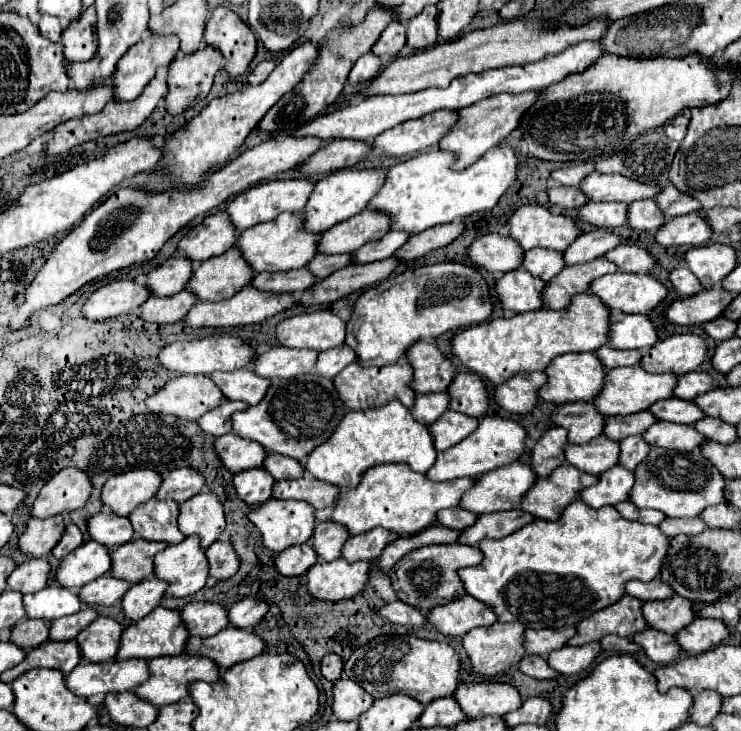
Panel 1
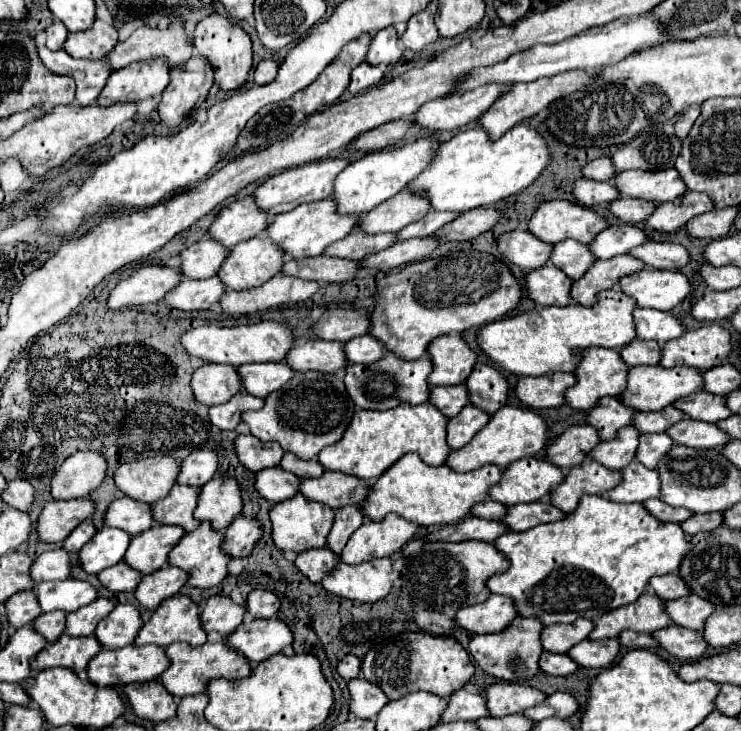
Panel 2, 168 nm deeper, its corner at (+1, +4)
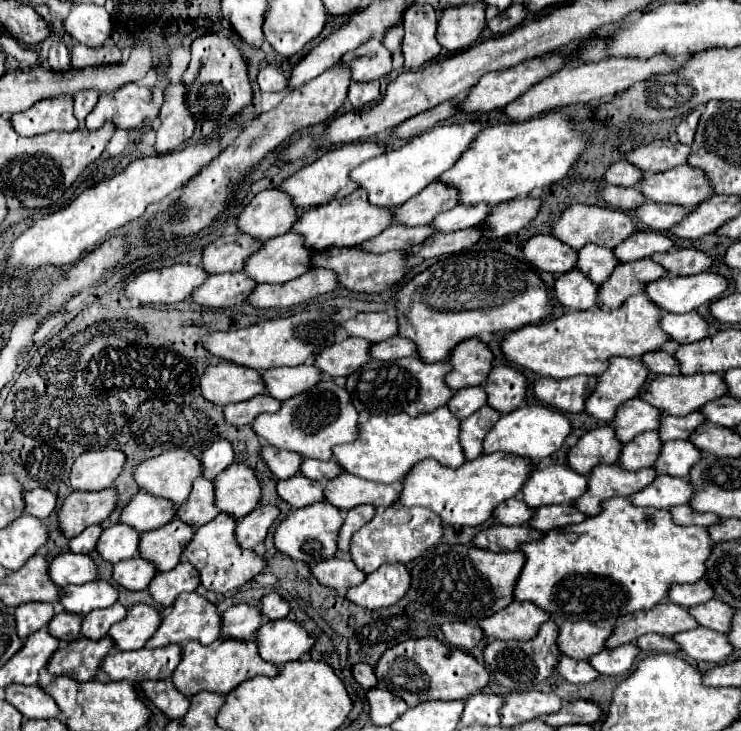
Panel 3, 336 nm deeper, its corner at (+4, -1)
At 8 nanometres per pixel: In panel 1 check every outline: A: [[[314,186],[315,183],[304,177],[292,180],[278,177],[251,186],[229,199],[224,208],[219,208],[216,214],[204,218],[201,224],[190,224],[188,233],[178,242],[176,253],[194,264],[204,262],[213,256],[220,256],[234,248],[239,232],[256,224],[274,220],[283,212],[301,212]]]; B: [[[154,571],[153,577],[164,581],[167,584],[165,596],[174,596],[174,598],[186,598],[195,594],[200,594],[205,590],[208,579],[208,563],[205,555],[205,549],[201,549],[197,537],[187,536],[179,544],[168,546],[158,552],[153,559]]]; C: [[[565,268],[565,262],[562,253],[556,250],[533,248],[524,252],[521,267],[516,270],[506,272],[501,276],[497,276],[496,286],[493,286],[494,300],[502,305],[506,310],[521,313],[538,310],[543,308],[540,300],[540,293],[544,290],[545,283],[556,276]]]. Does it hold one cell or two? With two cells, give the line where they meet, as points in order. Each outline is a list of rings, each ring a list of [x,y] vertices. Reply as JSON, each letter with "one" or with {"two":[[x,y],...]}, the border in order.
{"A":{"two":[[224,208],[229,221],[238,232]]},"B":"one","C":{"two":[[520,267],[533,276],[538,277],[544,283]]}}

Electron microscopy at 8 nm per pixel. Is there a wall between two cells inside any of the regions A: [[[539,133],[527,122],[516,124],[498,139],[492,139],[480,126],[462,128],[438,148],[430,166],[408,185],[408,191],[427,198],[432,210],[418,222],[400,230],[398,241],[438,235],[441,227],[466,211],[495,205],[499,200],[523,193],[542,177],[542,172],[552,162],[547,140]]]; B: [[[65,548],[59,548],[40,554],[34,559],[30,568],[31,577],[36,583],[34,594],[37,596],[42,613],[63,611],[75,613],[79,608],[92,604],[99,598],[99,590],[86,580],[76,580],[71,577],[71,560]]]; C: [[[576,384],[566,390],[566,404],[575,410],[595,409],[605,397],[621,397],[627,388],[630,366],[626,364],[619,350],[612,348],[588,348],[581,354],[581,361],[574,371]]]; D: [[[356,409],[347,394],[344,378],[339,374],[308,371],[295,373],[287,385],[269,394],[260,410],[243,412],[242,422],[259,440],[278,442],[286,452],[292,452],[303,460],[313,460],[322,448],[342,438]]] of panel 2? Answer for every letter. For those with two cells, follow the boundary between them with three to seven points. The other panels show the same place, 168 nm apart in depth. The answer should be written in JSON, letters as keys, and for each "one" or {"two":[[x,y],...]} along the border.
{"A":{"two":[[432,209],[462,210],[464,212]]},"B":{"two":[[71,578],[40,581],[36,584]]},"C":"one","D":"one"}

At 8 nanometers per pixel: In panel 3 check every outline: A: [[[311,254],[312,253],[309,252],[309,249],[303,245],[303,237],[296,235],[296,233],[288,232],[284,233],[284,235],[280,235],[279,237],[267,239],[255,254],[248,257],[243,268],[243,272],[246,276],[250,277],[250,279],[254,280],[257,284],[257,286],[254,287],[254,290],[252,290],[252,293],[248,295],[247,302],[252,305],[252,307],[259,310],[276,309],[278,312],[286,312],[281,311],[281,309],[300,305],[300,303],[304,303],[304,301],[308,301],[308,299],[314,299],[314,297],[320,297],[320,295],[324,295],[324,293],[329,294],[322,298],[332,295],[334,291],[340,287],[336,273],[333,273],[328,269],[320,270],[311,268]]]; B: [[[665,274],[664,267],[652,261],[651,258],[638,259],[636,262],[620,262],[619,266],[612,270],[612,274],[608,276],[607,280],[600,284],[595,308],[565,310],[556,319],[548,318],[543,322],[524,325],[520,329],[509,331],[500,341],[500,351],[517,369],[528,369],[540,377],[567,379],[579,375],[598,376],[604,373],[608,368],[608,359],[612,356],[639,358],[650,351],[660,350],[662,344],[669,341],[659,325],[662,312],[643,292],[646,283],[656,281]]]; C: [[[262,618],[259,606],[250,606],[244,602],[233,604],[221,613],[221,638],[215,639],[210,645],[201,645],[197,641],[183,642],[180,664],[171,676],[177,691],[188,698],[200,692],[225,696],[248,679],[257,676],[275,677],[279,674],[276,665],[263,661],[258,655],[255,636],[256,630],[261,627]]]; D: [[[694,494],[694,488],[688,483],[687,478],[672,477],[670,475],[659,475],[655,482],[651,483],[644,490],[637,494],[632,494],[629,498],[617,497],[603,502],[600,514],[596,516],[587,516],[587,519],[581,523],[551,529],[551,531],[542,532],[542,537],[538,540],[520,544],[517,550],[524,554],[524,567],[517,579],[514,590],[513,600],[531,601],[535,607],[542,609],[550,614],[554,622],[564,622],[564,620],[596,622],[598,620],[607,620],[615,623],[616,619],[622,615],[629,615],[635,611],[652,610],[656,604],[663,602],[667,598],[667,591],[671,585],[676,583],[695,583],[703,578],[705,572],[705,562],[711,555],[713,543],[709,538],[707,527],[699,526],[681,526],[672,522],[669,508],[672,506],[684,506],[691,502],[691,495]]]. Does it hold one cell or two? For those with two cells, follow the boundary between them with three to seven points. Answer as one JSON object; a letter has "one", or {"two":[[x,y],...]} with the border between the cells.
{"A":{"two":[[311,268],[281,283],[257,284]]},"B":{"two":[[642,292],[632,294],[619,306],[611,310],[595,308]]},"C":{"two":[[221,638],[238,640],[254,640]]},"D":{"two":[[630,497],[637,506],[652,506],[668,510]]}}

